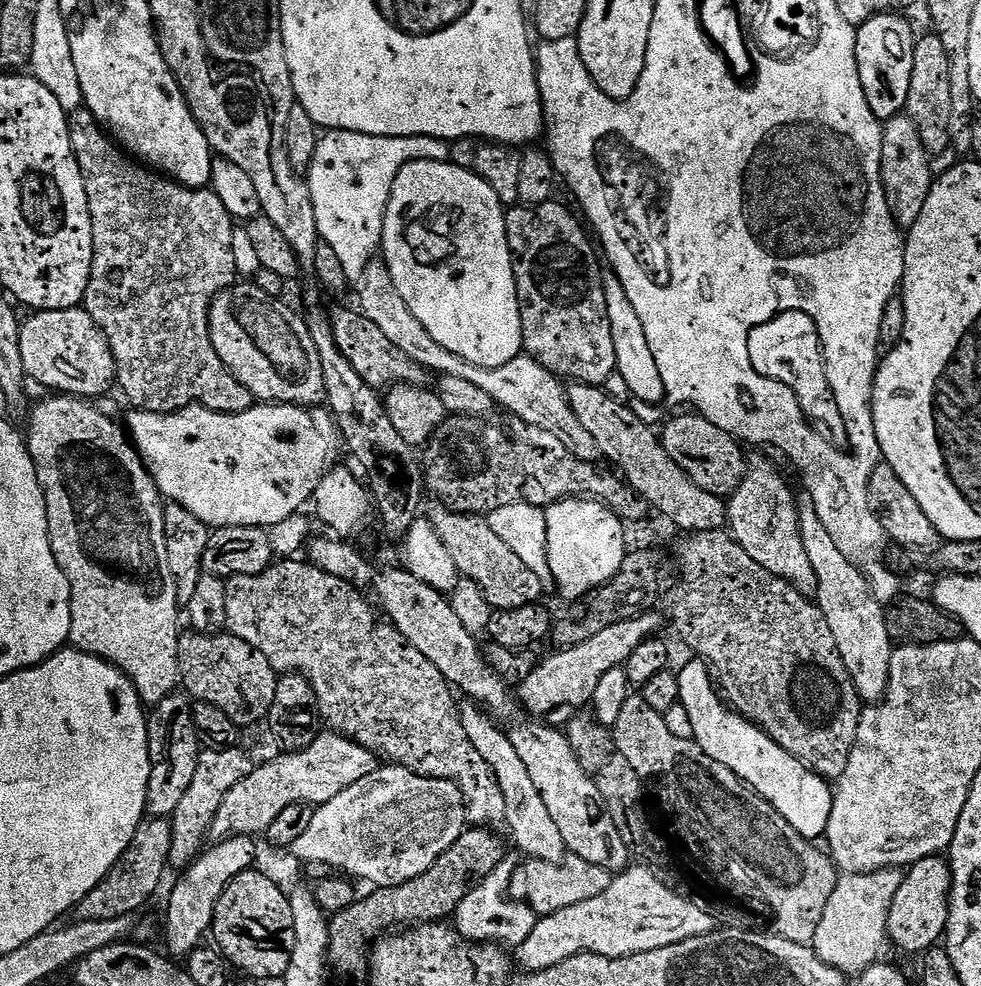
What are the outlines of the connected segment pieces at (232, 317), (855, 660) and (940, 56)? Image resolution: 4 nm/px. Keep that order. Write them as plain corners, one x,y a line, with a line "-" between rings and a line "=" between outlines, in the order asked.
237,282
212,299
208,308
208,336
230,375
242,382
257,401
311,409
324,400
322,362
318,362
318,350
314,347
314,338
310,338
310,330
306,330
303,315
284,303
283,299
271,297
253,282
=
801,496
798,511
802,544
806,546
806,554
810,554
810,566
814,566
818,578
815,603
820,605
826,622
830,622
830,634
834,634
834,642
838,642
838,654
842,654
842,662
846,662
846,670
850,670
850,678
861,701
868,706
875,705
883,700
888,689
894,651
894,642
886,630
885,609
873,598
868,579
854,567
850,558
846,558
846,554
842,554
842,550
838,550
826,526
822,526
811,496
=
934,34
921,35
914,46
914,74
910,77
910,98
906,115
918,126
918,134
922,134
922,142
929,154
949,151
952,143
950,134
950,118
952,103
950,102
950,57
942,47
942,38

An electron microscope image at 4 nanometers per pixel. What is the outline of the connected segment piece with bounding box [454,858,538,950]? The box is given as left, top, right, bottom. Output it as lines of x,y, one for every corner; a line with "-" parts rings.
505,858
496,867
494,874
490,874
490,878
486,878
477,888
470,890
466,898
462,898
454,913
454,927
465,940
478,944
507,946
516,950
522,942
526,942
526,938
530,938
538,919
537,914
528,905
510,898
512,875
517,869
517,861

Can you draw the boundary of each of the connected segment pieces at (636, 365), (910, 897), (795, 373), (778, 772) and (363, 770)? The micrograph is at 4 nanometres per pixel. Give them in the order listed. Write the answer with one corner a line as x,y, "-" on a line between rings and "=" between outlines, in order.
611,270
605,271
603,278
606,314
610,318
610,335
614,338
616,374
622,375
626,381
633,401
641,400
644,404
665,403
668,386
664,375
658,370
658,362
650,350
650,342
646,342
646,330
642,326
642,318
638,318
638,310
634,310
634,302
630,302
630,294
623,288
616,273
=
931,856
907,869
888,915
888,939
904,952
923,954
941,943
948,927
948,901
952,899
953,876
947,859
=
790,312
784,318
774,317
768,323
760,324
745,337
746,351
749,353
750,366
758,370
762,376
770,378
770,382
782,382
794,393
794,396
803,394
806,398
812,396
820,402
827,402
830,398
830,384
824,384
826,380
826,346
822,340
822,332
818,320
814,320
814,314
802,314
802,312
=
695,663
686,665
684,672
679,673
679,703
683,704
692,719
694,734
698,738
701,750
706,752
710,758
722,760
724,765
730,768
733,774
739,776
745,784
754,786
764,799
771,800
772,805
779,808
782,815
787,816
790,826
794,826
794,830
798,830
798,834
802,834
802,838
813,842
819,841
819,836
821,839
827,833
830,822
833,789
830,787
829,781
814,774
806,765
798,762
798,758
794,758
786,750
782,750
782,746
774,744
769,736
764,735
759,726
753,724
751,720
743,719
739,712
729,707
718,695
717,685
713,681
713,685
708,681
709,669
703,663
=
331,730
321,731
316,740
310,742
310,746
306,746
301,752
284,752
279,755
273,760
266,761
261,768
260,765
253,767
252,773
242,778
242,782
238,782
238,786
234,786
234,790
230,790
226,798
222,798
222,806
218,806
218,814
214,814
212,823
210,836
213,841
229,840
231,836
259,837
259,832
260,835
267,833
270,822
274,822
274,818
278,818
278,814
282,814
286,806
295,804
319,806
330,802
330,798
338,798
338,794
354,786
354,782
362,782
362,778
374,774
378,767
378,757
373,752

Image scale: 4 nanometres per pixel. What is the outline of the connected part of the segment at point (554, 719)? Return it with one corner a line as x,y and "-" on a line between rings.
648,610
632,620
620,620
614,626
606,626
606,630
594,634
594,638
586,638
586,642
578,646
560,648
553,656
541,659
530,678
518,685
518,700
523,711
541,724
568,725
577,716
578,710
591,705
598,682
602,682
610,670
627,665
634,650
638,650
644,640
659,633
656,631
660,628
660,620
654,613

